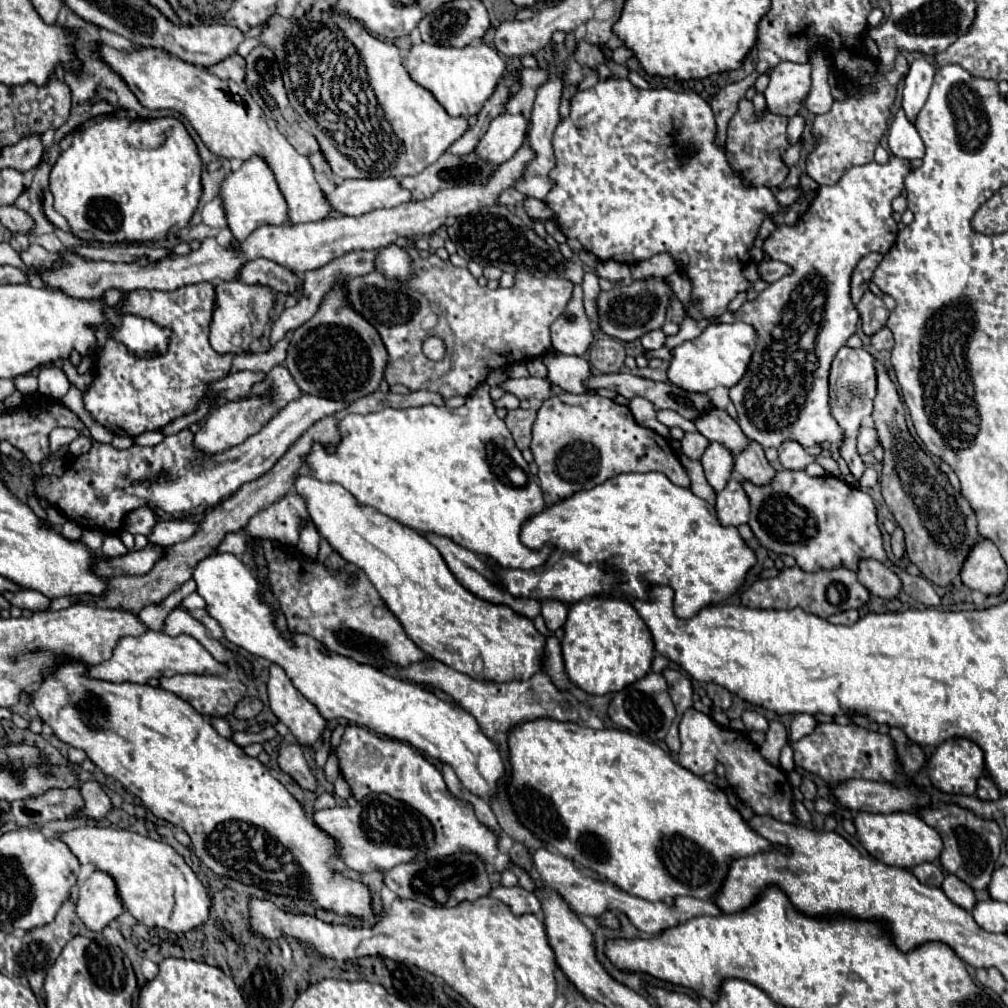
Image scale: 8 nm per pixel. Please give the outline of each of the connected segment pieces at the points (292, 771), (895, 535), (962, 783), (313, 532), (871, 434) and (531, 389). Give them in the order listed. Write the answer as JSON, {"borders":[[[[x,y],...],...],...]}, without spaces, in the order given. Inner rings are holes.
{"borders":[[[[283,743],[279,747],[279,767],[289,773],[303,789],[307,791],[315,791],[317,789],[317,779],[313,777],[307,759],[303,757],[303,751],[299,745],[291,745],[291,743]]],[[[897,525],[897,529],[891,533],[891,546],[893,554],[897,558],[901,558],[905,554],[904,532],[901,531],[901,527]]],[[[949,739],[927,761],[927,775],[931,785],[941,793],[973,795],[983,767],[983,751],[973,741]]],[[[311,525],[311,527],[303,527],[301,529],[301,537],[297,543],[297,551],[307,557],[307,559],[315,559],[317,551],[319,551],[319,543],[321,543],[321,535],[319,531]]],[[[861,427],[857,435],[857,453],[863,455],[867,449],[873,449],[877,445],[877,431],[873,427]]],[[[527,377],[527,379],[507,379],[503,383],[503,389],[513,393],[519,399],[539,399],[545,401],[551,397],[551,381],[549,379],[537,379],[537,377]]]]}

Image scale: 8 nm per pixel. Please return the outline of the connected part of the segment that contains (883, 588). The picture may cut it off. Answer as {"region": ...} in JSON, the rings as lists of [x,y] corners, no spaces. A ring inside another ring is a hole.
{"region":[[[861,559],[857,579],[869,589],[869,593],[881,599],[893,599],[901,591],[901,579],[897,573],[893,573],[885,563],[877,559]]]}

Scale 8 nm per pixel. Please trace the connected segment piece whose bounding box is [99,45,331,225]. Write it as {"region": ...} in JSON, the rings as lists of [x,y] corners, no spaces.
{"region":[[[103,45],[99,47],[99,55],[125,79],[143,107],[157,111],[171,109],[183,115],[193,125],[205,147],[217,157],[247,161],[257,155],[265,159],[289,205],[289,223],[297,225],[321,221],[331,215],[331,205],[327,203],[327,197],[315,179],[309,159],[299,155],[287,143],[273,119],[269,119],[269,123],[265,121],[263,109],[253,101],[251,93],[243,85],[237,85],[235,81],[223,81],[205,69],[185,63],[183,59],[171,59],[161,49],[137,49],[133,53],[125,53]]]}

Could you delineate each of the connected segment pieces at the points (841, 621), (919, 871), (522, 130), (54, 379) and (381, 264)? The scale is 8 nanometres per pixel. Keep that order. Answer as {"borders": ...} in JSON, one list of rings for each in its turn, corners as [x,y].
{"borders":[[[[843,611],[839,615],[831,615],[827,621],[835,623],[835,625],[851,625],[859,619],[859,611]]],[[[921,863],[921,865],[913,867],[911,871],[923,885],[929,885],[929,887],[941,887],[943,877],[945,877],[943,869],[935,863]]],[[[501,113],[495,117],[485,133],[485,137],[479,141],[475,153],[481,159],[487,159],[489,163],[501,165],[509,161],[517,149],[525,143],[529,135],[529,121],[523,113]]],[[[47,365],[39,373],[39,393],[51,399],[61,399],[69,391],[71,383],[67,381],[63,369],[57,365]]],[[[391,243],[377,253],[375,269],[381,271],[387,279],[407,281],[407,277],[413,273],[413,259],[403,247]]]]}

